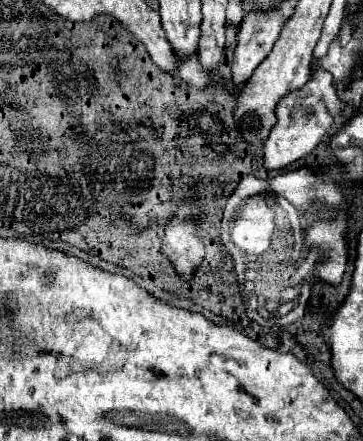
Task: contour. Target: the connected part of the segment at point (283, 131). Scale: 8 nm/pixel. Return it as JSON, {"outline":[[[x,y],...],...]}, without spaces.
{"outline":[[[314,71],[304,89],[288,93],[276,109],[278,123],[272,127],[272,133],[264,145],[264,165],[268,171],[280,171],[286,165],[304,159],[330,131],[334,119],[344,111],[342,103],[332,87],[332,75],[328,71]]]}

